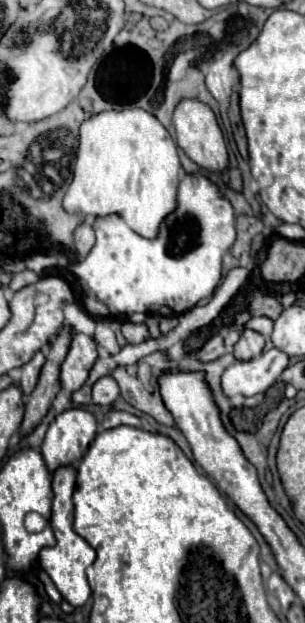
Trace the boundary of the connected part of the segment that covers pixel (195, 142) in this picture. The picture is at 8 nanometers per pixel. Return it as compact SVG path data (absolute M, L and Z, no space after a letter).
M184 99L178 103L176 111L174 111L174 127L176 127L176 141L178 145L184 149L184 153L202 169L210 169L212 173L220 175L226 171L228 167L228 151L224 145L224 137L222 131L216 123L214 113L210 111L208 105L194 101L194 99Z

